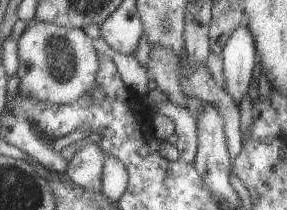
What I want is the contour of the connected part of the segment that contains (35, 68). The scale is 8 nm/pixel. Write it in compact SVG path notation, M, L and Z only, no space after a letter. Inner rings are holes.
M31 19L28 28L22 37L18 40L18 52L20 56L20 67L17 72L19 79L19 89L24 96L34 98L36 102L44 104L56 104L57 107L74 104L74 100L80 100L84 96L90 96L92 88L98 84L100 68L102 64L98 59L98 52L102 48L100 41L99 46L94 48L94 38L90 38L82 28L64 27L50 22L40 22L40 20Z

